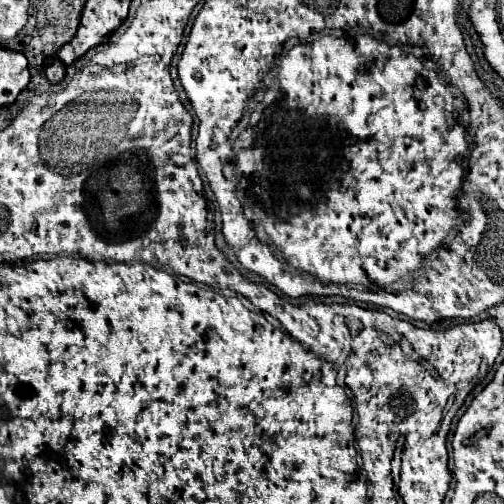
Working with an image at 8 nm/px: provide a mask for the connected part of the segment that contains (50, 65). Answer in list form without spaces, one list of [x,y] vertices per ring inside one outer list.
[[[57,56],[49,58],[49,60],[45,62],[45,74],[47,74],[49,82],[53,82],[53,84],[61,82],[61,80],[65,78],[65,66],[63,66],[63,62],[61,62]]]

